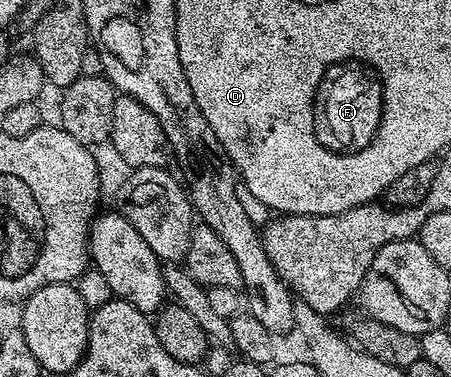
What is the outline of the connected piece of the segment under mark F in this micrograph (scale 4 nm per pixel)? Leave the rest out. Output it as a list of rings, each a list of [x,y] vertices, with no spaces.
[[[346,56],[338,64],[327,60],[315,88],[311,88],[311,137],[316,146],[325,146],[338,156],[359,152],[371,145],[383,113],[383,84],[359,56]]]

